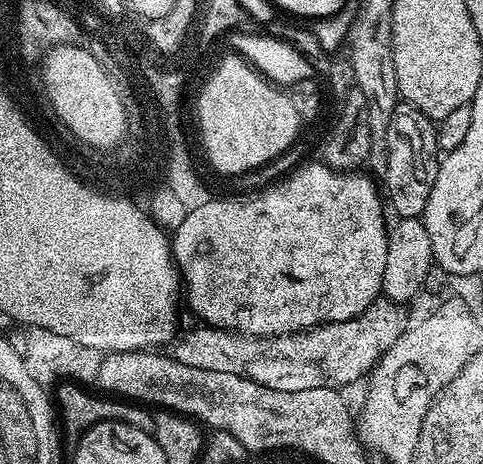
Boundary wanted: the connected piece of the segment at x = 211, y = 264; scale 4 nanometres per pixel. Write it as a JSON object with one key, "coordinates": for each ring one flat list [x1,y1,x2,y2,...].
{"coordinates":[[322,161,311,163,300,171,292,173,288,179,259,191,256,195,239,195,236,199,219,199,212,197,204,206,189,212,185,221,173,231,171,253,175,257,175,266,179,268,185,291,191,294,191,307,195,310,196,320,208,327,238,333,248,337,270,337,296,331,306,331,308,327,319,327,322,323,336,323,357,317,370,303,380,298,382,278,385,277,385,259,389,223,383,220,385,203,381,191,364,173,340,171,332,173]]}

